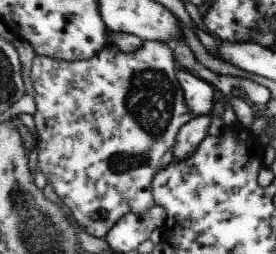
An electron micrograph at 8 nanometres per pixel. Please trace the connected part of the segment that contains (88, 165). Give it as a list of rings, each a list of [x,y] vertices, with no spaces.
[[[144,40],[139,49],[133,52],[114,51],[110,45],[99,49],[95,55],[81,60],[64,61],[52,59],[48,56],[36,54],[31,60],[31,70],[29,70],[29,80],[33,89],[33,100],[35,102],[35,112],[32,118],[35,125],[37,153],[37,167],[51,183],[53,192],[71,211],[71,216],[75,219],[78,227],[89,236],[104,238],[105,234],[126,215],[145,215],[154,204],[152,197],[152,181],[158,171],[159,161],[163,154],[172,148],[175,135],[182,124],[185,124],[191,116],[189,108],[183,102],[183,90],[177,82],[175,73],[177,69],[171,56],[172,47],[167,43]]]

